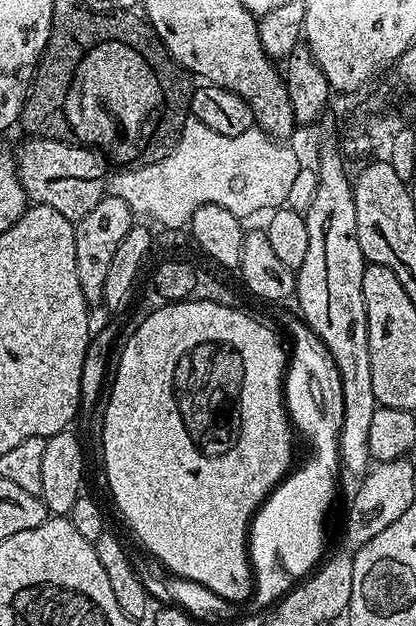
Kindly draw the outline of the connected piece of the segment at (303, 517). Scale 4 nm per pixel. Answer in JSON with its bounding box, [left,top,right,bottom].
[249,316,343,610]

